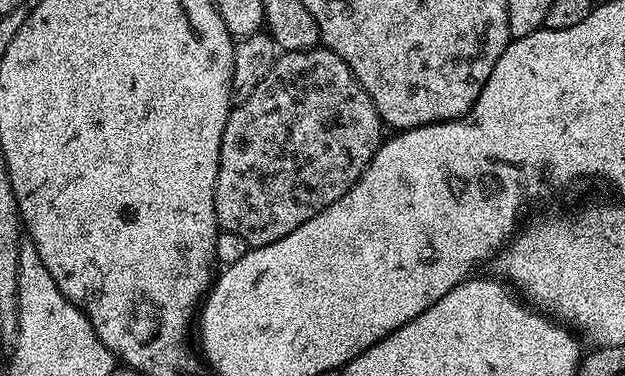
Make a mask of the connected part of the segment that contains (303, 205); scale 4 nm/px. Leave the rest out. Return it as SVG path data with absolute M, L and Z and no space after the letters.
M318 48L316 50L287 50L278 53L275 64L271 64L271 72L267 72L267 76L263 76L263 84L259 84L259 88L255 88L255 92L251 92L251 96L247 96L245 102L237 102L230 109L229 119L223 128L223 140L219 152L219 172L215 184L215 212L218 227L227 232L235 232L235 236L243 236L243 240L247 240L250 248L275 244L275 240L283 240L283 236L295 232L295 228L299 228L299 224L307 224L307 220L311 220L311 216L315 216L326 210L331 204L335 204L335 200L339 200L339 196L347 193L361 179L361 173L369 167L369 161L381 147L383 141L381 130L383 131L383 123L381 117L377 115L377 109L371 96L367 96L363 84L359 84L359 80L351 72L349 65L334 50Z

